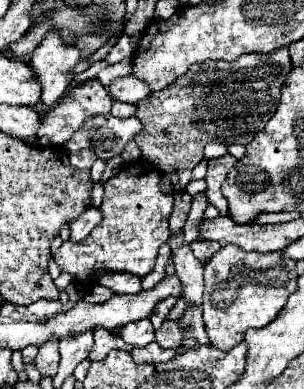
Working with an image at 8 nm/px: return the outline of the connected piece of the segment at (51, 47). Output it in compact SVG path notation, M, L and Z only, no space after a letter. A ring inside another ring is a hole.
M50 31L40 47L32 53L30 69L34 71L38 85L42 89L40 103L52 107L72 83L70 69L80 61L80 51L76 47L66 47L60 41L58 31Z

